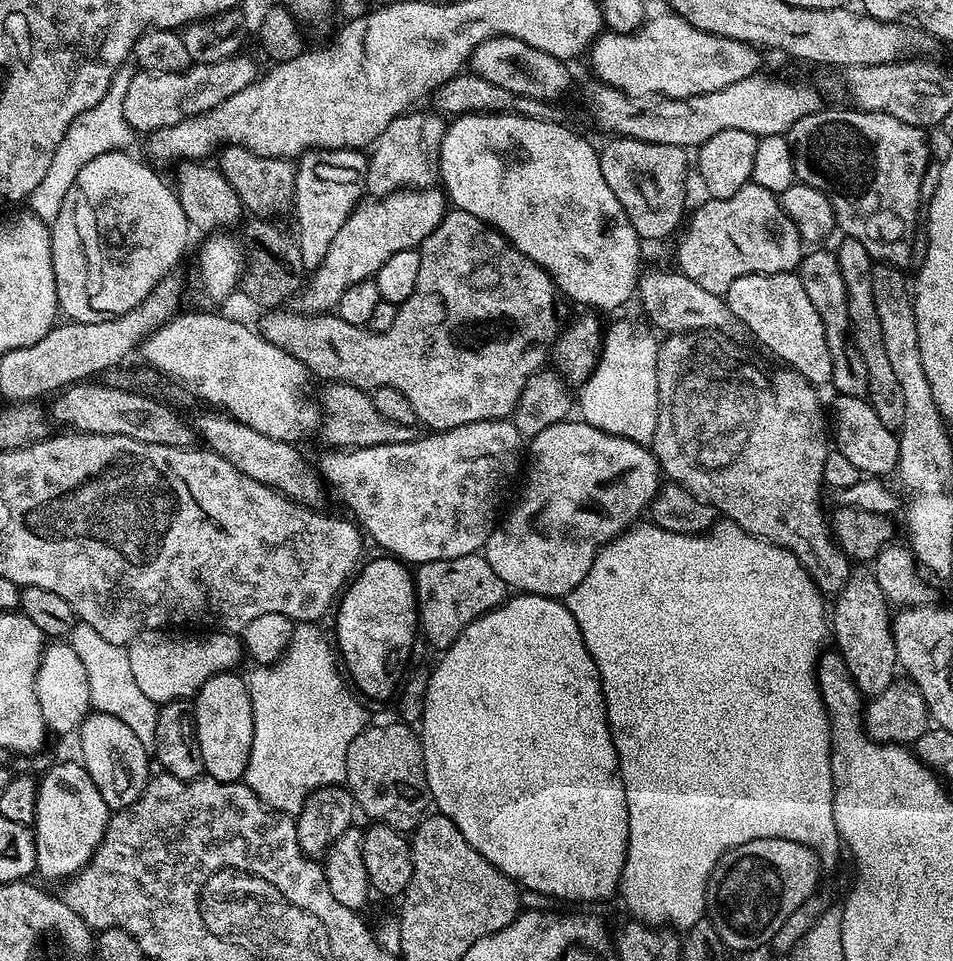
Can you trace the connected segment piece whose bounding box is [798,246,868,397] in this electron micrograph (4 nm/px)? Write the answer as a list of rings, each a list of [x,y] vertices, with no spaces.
[[[816,246],[805,251],[798,275],[802,282],[802,290],[806,290],[806,298],[810,298],[814,310],[818,310],[818,318],[822,318],[822,330],[826,330],[826,346],[830,350],[830,370],[832,371],[831,387],[836,387],[835,391],[842,395],[867,397],[866,362],[862,362],[862,354],[858,354],[856,344],[852,340],[846,282],[842,282],[835,251],[827,252],[824,246]]]

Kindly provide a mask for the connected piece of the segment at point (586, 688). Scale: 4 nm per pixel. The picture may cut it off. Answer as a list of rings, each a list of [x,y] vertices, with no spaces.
[[[516,594],[500,607],[478,617],[449,648],[443,649],[436,669],[431,669],[424,699],[424,714],[418,721],[420,749],[424,752],[424,769],[428,795],[435,811],[448,816],[458,826],[462,838],[482,854],[494,867],[516,881],[521,889],[541,892],[556,900],[604,900],[620,886],[620,875],[628,853],[628,803],[620,777],[620,763],[612,732],[608,729],[608,711],[604,709],[604,691],[600,685],[598,666],[586,650],[582,630],[574,622],[567,603],[551,596]]]

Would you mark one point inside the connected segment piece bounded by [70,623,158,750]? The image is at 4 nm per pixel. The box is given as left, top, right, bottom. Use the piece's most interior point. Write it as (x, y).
(112, 690)

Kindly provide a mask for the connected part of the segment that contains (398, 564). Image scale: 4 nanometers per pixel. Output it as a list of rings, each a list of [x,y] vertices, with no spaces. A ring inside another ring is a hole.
[[[384,554],[381,557],[381,560],[372,560],[368,565],[365,563],[343,589],[335,609],[336,640],[334,636],[339,659],[346,672],[348,667],[350,680],[352,675],[351,683],[376,700],[384,700],[392,691],[392,695],[397,691],[396,675],[407,662],[416,636],[418,640],[413,573],[409,565],[391,555]]]

